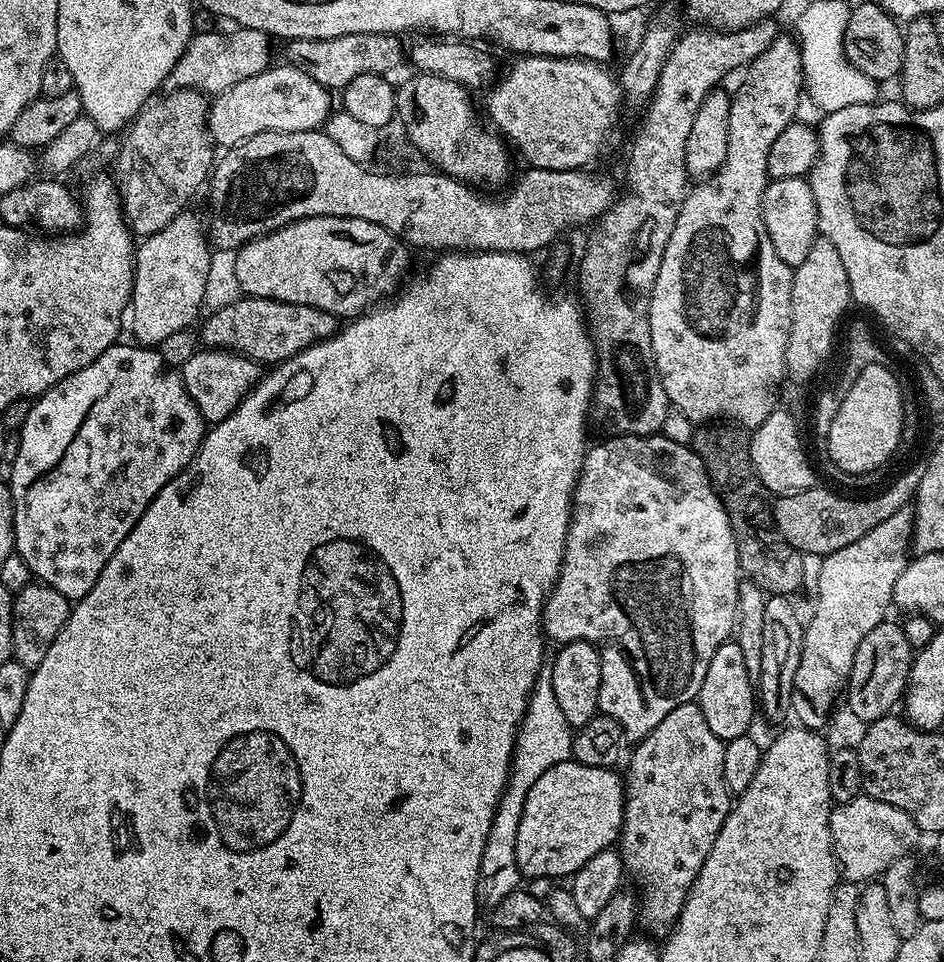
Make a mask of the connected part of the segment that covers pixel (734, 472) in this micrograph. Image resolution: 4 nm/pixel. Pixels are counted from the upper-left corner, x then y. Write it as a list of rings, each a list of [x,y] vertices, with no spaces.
[[[700,426],[692,435],[690,447],[698,454],[698,458],[702,458],[702,466],[706,466],[712,489],[718,494],[730,518],[732,533],[736,536],[741,573],[768,596],[792,598],[804,584],[806,557],[783,542],[763,544],[756,537],[756,527],[770,516],[770,493],[754,470],[749,443],[749,437],[739,427]]]

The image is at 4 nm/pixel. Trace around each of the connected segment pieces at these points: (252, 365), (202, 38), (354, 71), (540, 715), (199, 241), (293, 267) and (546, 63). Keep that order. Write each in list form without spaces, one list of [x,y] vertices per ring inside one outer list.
[[[204,346],[201,349],[201,352],[194,353],[184,365],[179,365],[178,371],[182,382],[186,386],[186,394],[192,399],[194,406],[198,406],[201,418],[209,425],[213,425],[222,422],[244,401],[253,386],[259,382],[262,368],[256,361],[246,358],[237,352],[229,352],[226,348]]]
[[[237,27],[236,32],[197,32],[189,40],[182,58],[168,75],[166,84],[169,89],[194,88],[197,92],[215,94],[230,90],[230,86],[238,86],[246,78],[254,78],[254,74],[262,74],[273,63],[273,41],[264,32]]]
[[[387,32],[342,34],[338,38],[321,40],[289,40],[283,45],[283,59],[310,74],[310,78],[323,88],[343,90],[358,74],[388,74],[391,68],[398,67],[400,59],[406,56],[406,48],[400,45],[400,40],[399,35]]]
[[[542,674],[528,697],[528,709],[516,732],[516,747],[512,749],[512,768],[508,772],[508,784],[496,807],[494,822],[486,838],[486,850],[482,850],[482,866],[478,874],[478,894],[476,903],[481,909],[491,910],[506,898],[515,888],[521,887],[520,867],[514,854],[514,842],[518,842],[518,822],[522,822],[522,806],[526,806],[526,794],[538,778],[550,766],[572,759],[572,737],[574,729],[566,722],[562,710],[558,707],[558,698],[554,698],[552,677]]]
[[[185,210],[165,228],[139,241],[134,252],[130,301],[131,339],[137,345],[164,346],[160,344],[197,323],[208,292],[208,275],[212,272],[212,256],[208,253],[210,240],[204,237],[204,228],[206,232],[206,224],[192,210]]]
[[[315,216],[296,220],[270,234],[251,240],[249,244],[243,244],[235,253],[236,280],[240,283],[244,296],[290,302],[298,306],[314,306],[337,318],[352,318],[379,305],[405,283],[409,275],[407,251],[409,249],[401,241],[374,222],[353,216]]]
[[[520,56],[519,58],[513,59],[516,60],[512,64],[512,69],[508,73],[501,75],[499,79],[495,81],[487,89],[488,92],[488,120],[487,123],[491,125],[493,129],[517,153],[521,152],[522,155],[528,159],[527,163],[533,168],[545,168],[546,170],[570,170],[571,168],[580,170],[585,166],[591,165],[588,164],[600,151],[604,148],[604,143],[608,140],[608,135],[616,128],[616,119],[620,116],[620,100],[622,104],[622,93],[620,90],[619,79],[615,75],[612,76],[607,72],[605,65],[600,62],[593,62],[591,60],[577,60],[575,58],[569,58],[566,56],[549,56],[547,58],[533,58],[531,56]]]

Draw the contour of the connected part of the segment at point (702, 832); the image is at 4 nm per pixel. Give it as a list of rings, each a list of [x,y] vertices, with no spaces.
[[[699,703],[683,704],[674,710],[670,710],[670,714],[666,714],[666,718],[662,718],[662,722],[658,722],[658,726],[654,726],[654,730],[650,730],[650,734],[644,740],[639,741],[635,745],[636,748],[632,752],[632,757],[628,760],[628,776],[623,777],[624,781],[624,825],[620,831],[620,839],[618,841],[618,851],[624,860],[624,867],[629,877],[633,876],[638,883],[644,887],[644,900],[638,904],[638,920],[649,937],[659,938],[667,937],[672,931],[675,923],[680,918],[680,912],[684,909],[684,902],[688,899],[688,891],[692,889],[692,883],[696,880],[696,875],[702,870],[702,862],[706,862],[706,854],[710,854],[710,846],[714,846],[714,838],[718,838],[718,830],[722,830],[722,826],[726,822],[728,812],[732,809],[734,800],[730,795],[726,786],[726,778],[722,774],[722,754],[724,753],[725,741],[720,740],[714,734],[714,730],[710,730],[710,726],[706,726],[706,718],[702,718],[702,710]]]

